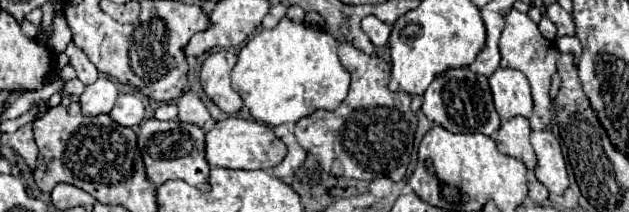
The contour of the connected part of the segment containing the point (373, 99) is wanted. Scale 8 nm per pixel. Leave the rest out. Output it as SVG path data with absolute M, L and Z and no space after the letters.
M340 43L338 57L342 65L350 71L352 83L350 93L342 101L342 105L334 111L316 111L310 117L304 117L296 123L294 135L298 143L318 159L320 167L336 177L352 177L360 181L372 181L376 177L390 177L392 181L402 181L410 163L412 145L414 145L414 131L416 131L416 115L410 109L410 95L408 93L392 93L388 89L390 81L390 65L380 57L370 57L360 49L352 47L350 43Z

